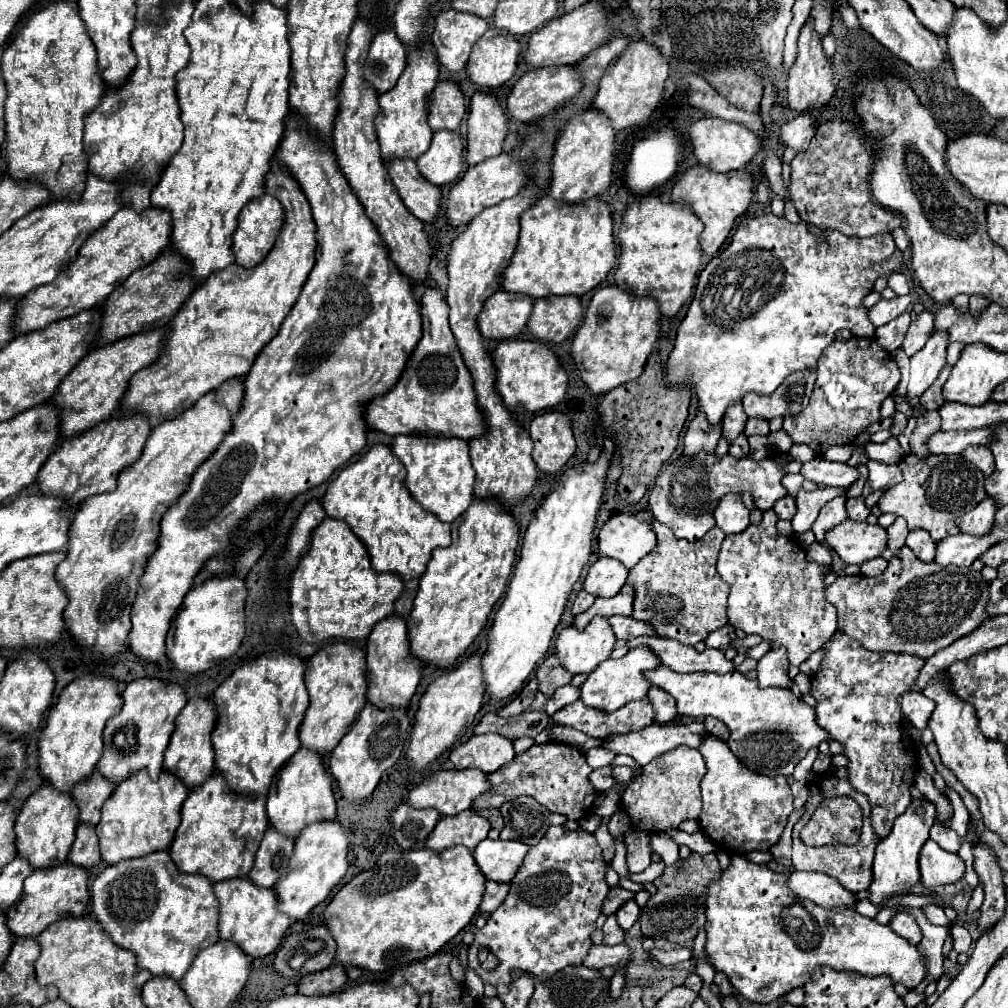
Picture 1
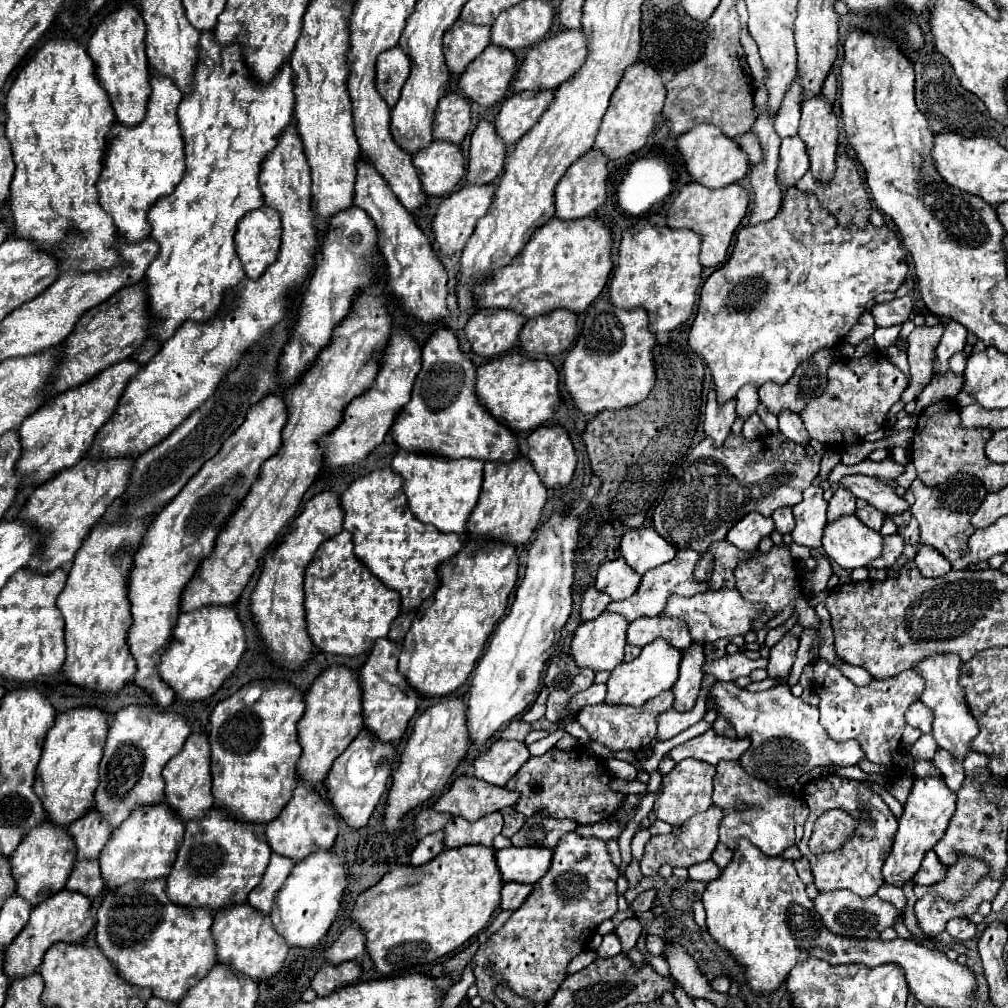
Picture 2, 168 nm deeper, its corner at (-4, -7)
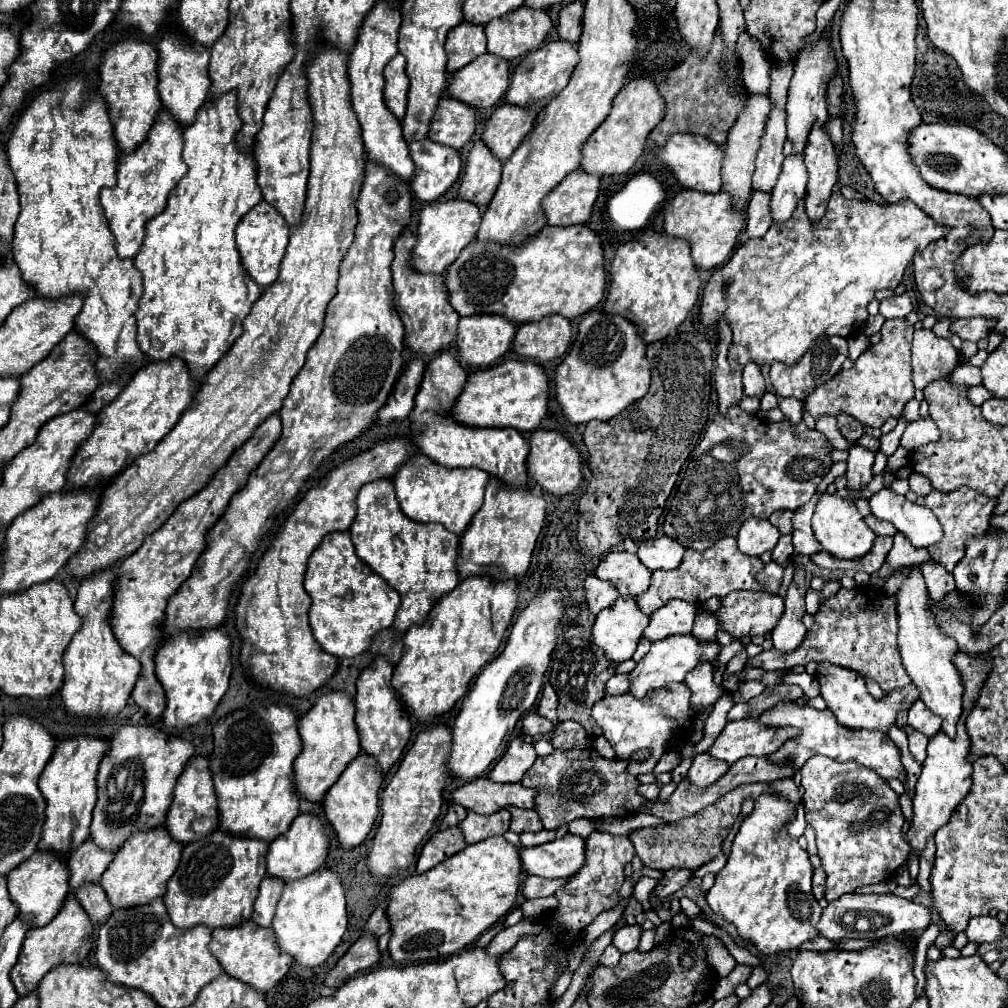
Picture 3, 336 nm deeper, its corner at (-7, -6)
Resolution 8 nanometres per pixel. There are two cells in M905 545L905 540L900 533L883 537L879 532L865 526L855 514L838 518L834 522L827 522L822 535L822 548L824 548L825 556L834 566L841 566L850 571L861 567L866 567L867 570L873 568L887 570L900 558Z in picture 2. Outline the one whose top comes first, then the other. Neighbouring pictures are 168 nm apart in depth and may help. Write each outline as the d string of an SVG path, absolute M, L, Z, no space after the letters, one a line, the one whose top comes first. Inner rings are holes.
M850 514L825 524L822 548L834 566L853 571L879 558L883 536L865 526L855 514Z
M900 533L883 537L883 548L879 558L872 560L872 562L865 567L867 570L872 570L873 568L884 568L884 570L887 570L891 568L894 562L900 558L905 545L905 540Z

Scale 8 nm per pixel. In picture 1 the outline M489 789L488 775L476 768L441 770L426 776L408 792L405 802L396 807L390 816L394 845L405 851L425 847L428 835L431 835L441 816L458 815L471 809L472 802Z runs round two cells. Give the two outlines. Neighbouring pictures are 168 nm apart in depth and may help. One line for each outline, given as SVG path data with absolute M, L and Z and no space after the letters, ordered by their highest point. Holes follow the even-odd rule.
M476 768L462 770L441 770L433 772L429 777L426 776L408 792L405 803L410 807L421 809L436 809L441 816L458 815L460 812L471 809L472 802L480 794L486 793L490 789L488 775Z
M404 802L396 807L390 819L394 845L408 851L425 847L428 835L441 819L441 813L431 808L418 810Z

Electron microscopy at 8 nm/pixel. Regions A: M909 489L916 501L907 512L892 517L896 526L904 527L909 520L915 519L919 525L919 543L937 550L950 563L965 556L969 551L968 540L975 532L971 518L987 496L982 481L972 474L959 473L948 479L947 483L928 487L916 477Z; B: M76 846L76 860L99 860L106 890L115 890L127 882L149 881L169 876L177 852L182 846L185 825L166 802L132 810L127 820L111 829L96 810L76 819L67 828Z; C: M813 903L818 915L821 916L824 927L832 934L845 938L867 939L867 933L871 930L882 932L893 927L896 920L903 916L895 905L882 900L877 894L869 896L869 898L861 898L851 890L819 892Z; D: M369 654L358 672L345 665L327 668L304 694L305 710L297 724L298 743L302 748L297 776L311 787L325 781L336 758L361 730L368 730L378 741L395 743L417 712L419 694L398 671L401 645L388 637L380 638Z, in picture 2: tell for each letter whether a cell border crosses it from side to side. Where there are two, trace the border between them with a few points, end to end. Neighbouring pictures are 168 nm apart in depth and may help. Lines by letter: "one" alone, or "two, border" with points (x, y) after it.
A: one
B: two, border (113, 829), (101, 849), (99, 859)
C: one
D: two, border (357, 672), (357, 684), (361, 690), (361, 717), (364, 728)

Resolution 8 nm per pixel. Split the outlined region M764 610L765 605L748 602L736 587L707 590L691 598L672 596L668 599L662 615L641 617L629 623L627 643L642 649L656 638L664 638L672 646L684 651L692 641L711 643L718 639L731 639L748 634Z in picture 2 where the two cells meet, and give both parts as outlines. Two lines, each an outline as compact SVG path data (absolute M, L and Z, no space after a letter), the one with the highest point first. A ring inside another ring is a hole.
M735 587L707 590L691 598L672 596L668 599L662 615L680 618L681 621L686 622L692 641L711 643L718 639L731 639L748 634L750 630L753 630L753 625L764 610L765 605L748 602Z
M658 615L637 618L629 623L628 644L642 649L656 638L664 638L681 651L692 644L689 628L680 618Z

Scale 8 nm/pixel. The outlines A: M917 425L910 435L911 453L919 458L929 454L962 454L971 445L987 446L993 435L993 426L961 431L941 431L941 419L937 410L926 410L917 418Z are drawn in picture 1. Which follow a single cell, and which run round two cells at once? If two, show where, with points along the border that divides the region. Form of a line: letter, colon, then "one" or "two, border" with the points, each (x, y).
A: two, border (939, 430), (930, 434), (924, 443), (925, 449), (929, 453)

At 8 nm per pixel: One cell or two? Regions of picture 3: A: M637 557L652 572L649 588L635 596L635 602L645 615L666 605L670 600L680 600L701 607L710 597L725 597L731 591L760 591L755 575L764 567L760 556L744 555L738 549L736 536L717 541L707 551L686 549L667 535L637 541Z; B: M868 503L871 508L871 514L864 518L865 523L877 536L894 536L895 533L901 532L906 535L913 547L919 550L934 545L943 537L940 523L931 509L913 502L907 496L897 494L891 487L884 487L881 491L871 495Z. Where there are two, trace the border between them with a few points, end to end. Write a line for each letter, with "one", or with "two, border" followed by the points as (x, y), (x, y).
A: two, border (686, 549), (675, 568), (656, 568), (652, 572)
B: two, border (871, 514), (888, 520), (898, 531)

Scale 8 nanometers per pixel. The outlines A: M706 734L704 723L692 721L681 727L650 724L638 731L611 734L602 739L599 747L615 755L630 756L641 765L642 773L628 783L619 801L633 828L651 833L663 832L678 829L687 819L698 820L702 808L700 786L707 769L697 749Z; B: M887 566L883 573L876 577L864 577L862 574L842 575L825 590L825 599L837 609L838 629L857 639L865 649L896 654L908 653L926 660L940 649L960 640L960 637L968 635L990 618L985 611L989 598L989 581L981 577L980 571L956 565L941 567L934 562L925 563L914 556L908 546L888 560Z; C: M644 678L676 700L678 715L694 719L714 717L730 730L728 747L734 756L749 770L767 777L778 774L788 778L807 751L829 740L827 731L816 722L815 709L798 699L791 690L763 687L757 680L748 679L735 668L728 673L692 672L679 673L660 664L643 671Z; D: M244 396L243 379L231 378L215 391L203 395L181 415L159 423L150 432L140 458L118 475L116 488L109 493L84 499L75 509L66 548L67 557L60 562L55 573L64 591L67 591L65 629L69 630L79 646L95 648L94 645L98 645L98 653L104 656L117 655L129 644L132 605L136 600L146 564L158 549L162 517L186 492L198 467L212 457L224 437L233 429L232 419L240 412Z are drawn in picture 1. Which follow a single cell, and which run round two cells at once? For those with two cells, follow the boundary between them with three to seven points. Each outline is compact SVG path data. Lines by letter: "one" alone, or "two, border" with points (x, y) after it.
A: two, border (696, 749), (687, 745), (679, 745), (665, 753), (659, 754), (641, 766)
B: one
C: one
D: one

